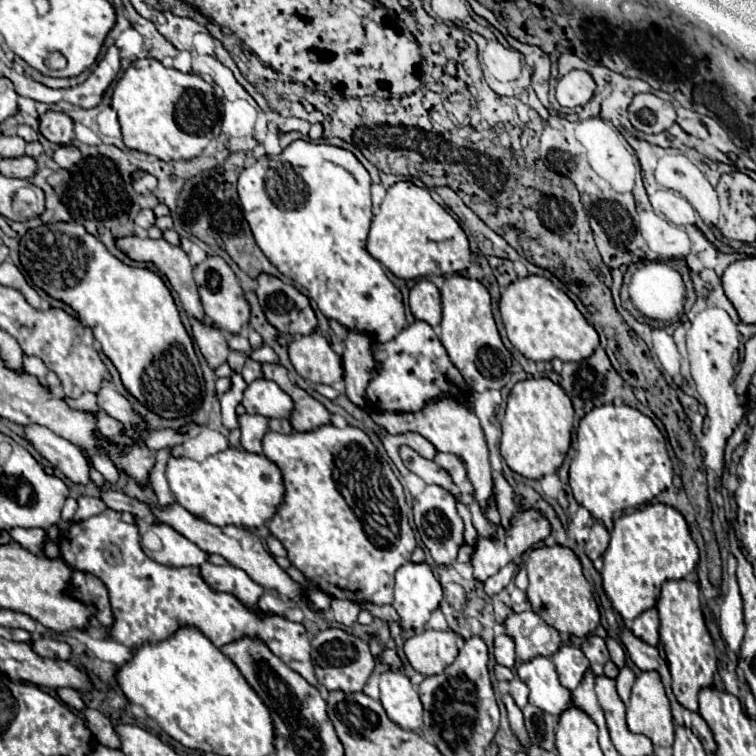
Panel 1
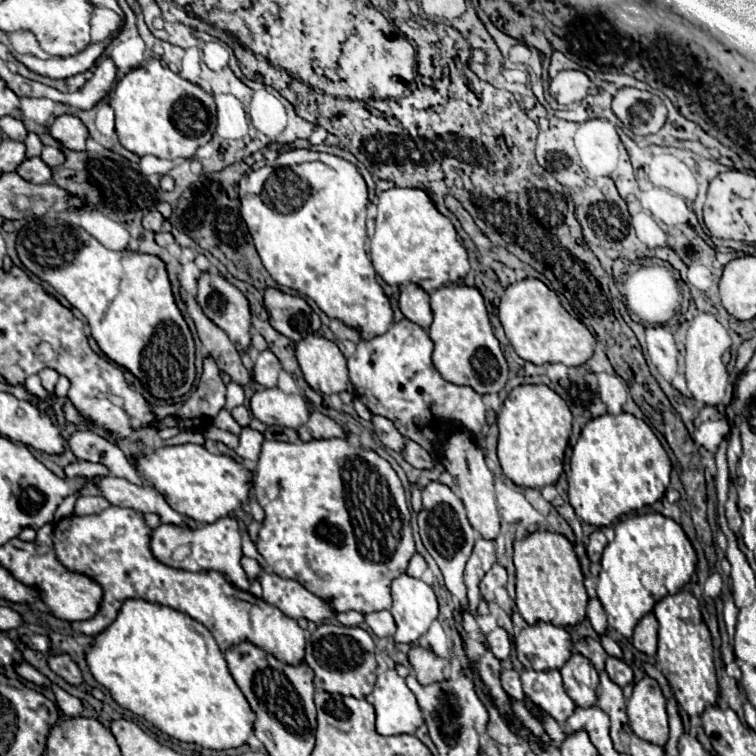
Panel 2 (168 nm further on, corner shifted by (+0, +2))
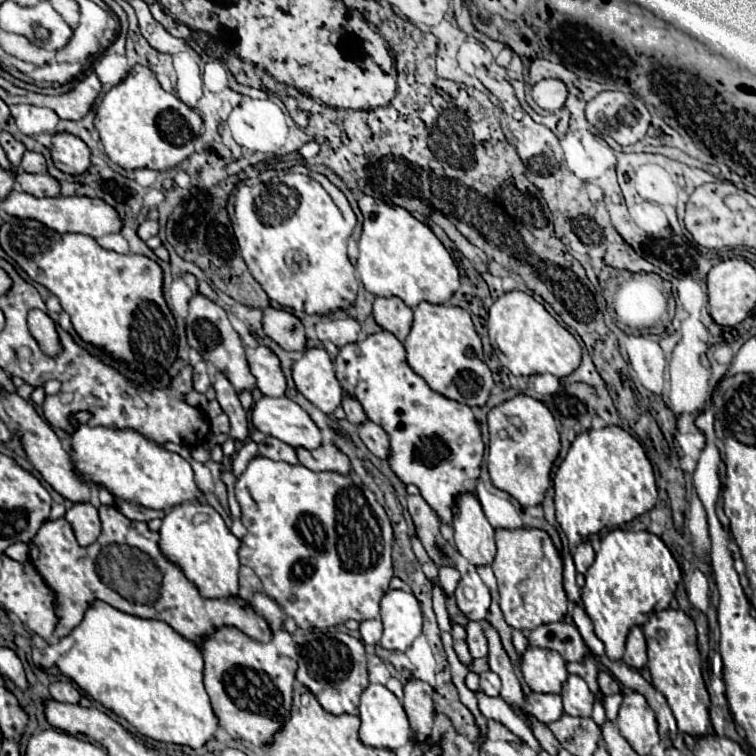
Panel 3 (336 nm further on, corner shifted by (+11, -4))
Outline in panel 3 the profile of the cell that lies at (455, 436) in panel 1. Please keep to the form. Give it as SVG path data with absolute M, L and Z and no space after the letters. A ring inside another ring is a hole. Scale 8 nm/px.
M473 492L461 494L453 508L455 546L471 564L491 564L495 558L495 530L487 522Z

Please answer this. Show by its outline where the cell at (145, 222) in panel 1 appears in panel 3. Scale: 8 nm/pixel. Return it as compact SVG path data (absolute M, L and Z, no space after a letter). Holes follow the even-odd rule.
M145 220L145 222L139 226L139 230L137 230L137 234L139 234L141 240L149 240L149 238L155 236L157 232L159 232L157 220Z

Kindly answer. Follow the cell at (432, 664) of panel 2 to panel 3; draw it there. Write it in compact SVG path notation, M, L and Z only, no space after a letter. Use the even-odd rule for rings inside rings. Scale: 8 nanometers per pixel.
M409 678L405 684L405 698L403 698L403 708L407 712L407 718L411 722L413 732L417 738L427 740L431 726L433 726L433 688L417 678Z

